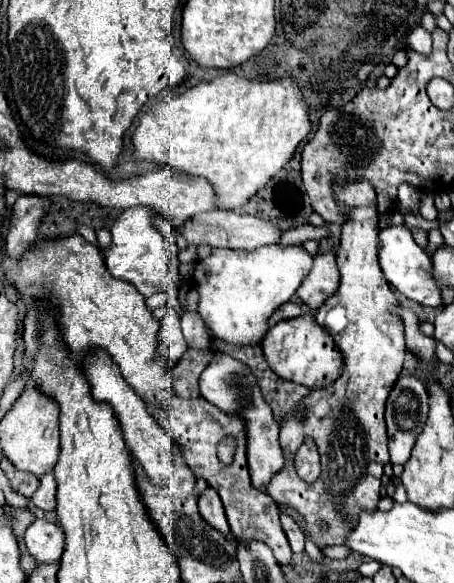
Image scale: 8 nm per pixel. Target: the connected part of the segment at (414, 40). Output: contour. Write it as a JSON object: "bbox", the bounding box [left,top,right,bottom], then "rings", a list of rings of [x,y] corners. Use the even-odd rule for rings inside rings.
{"bbox":[406,26,432,54],"rings":[[[417,26],[406,37],[406,48],[418,53],[429,54],[432,50],[431,33],[428,33],[421,26]]]}

